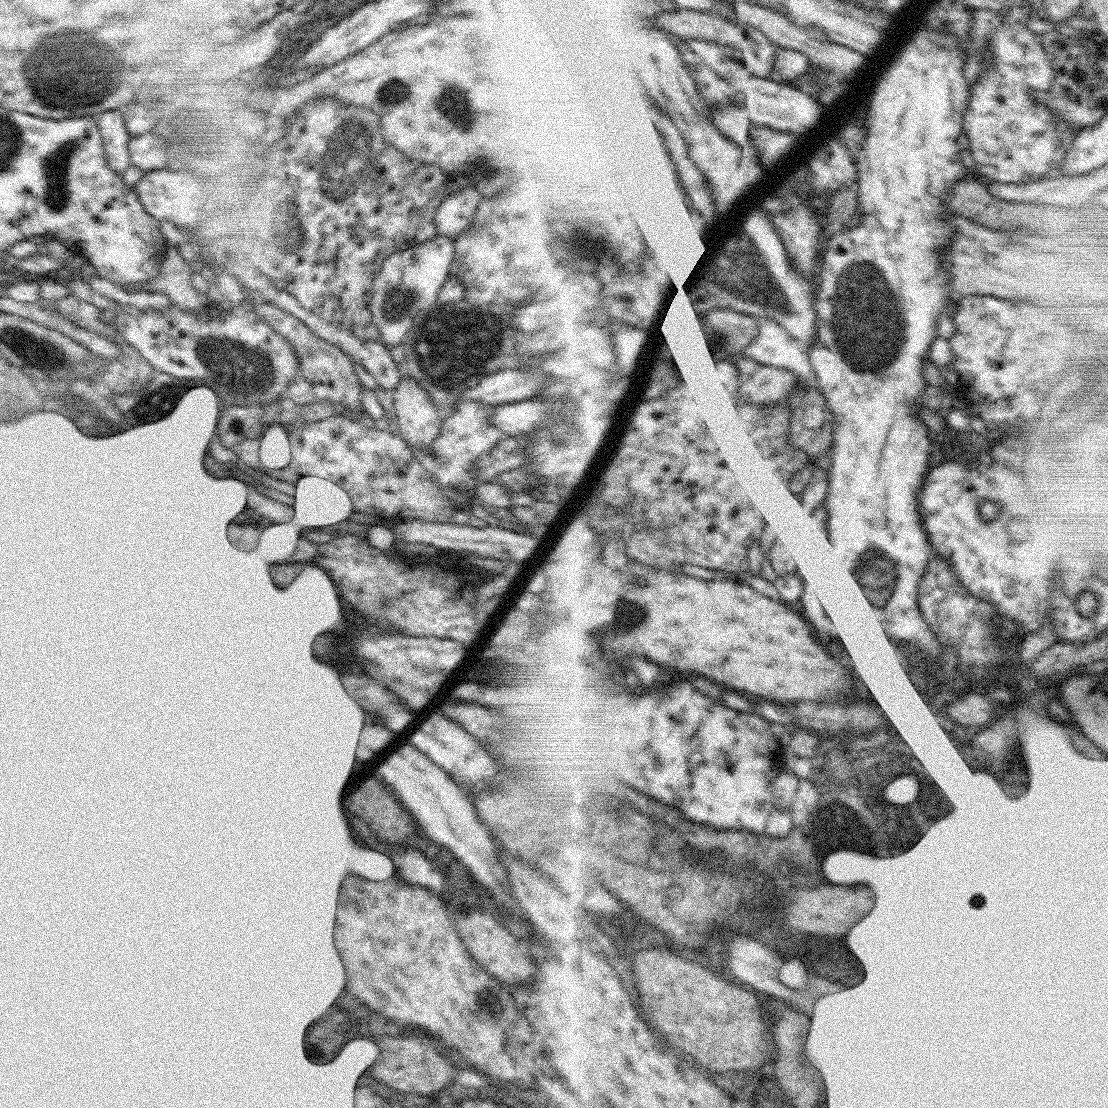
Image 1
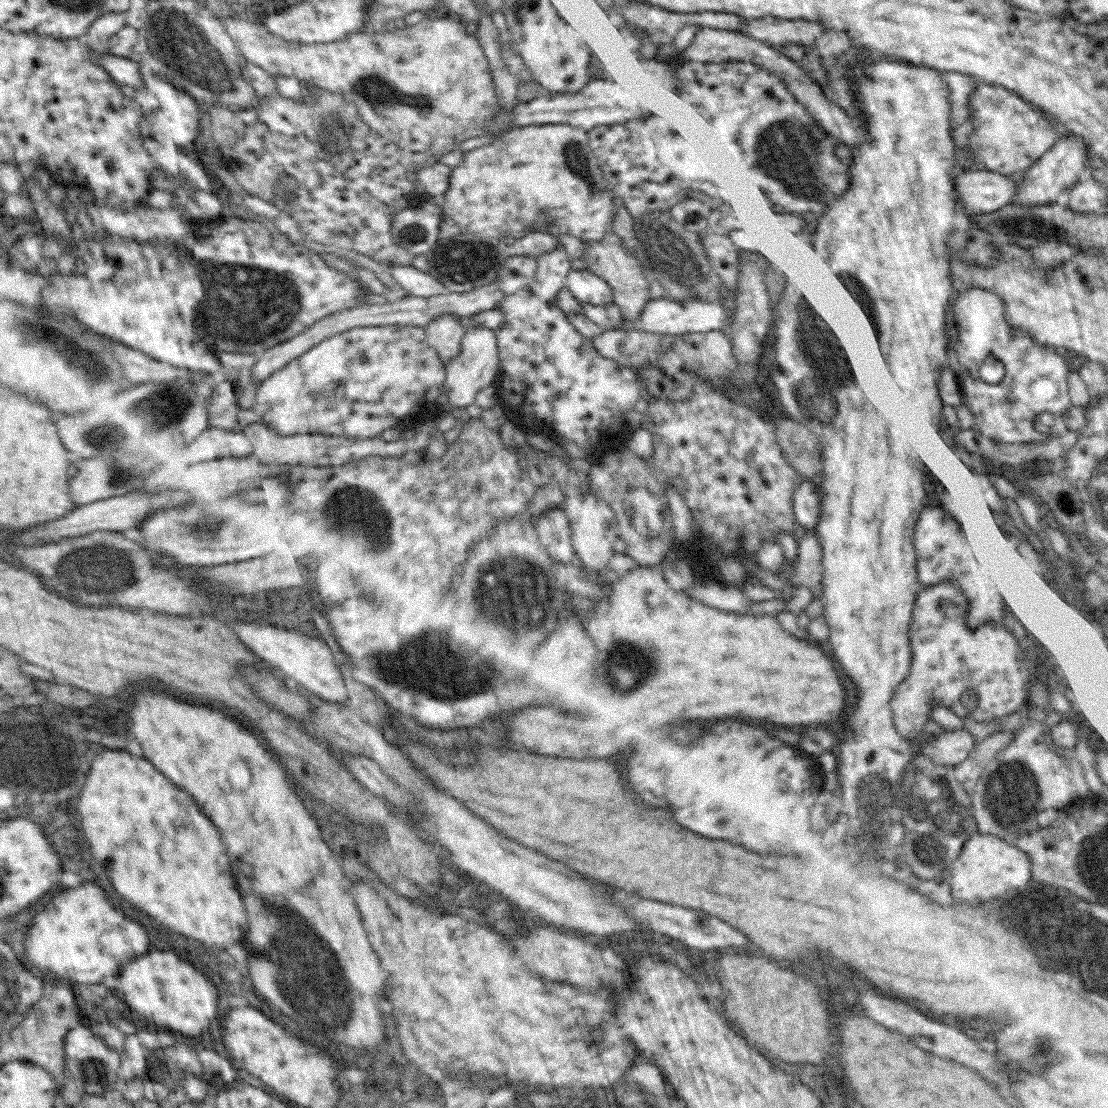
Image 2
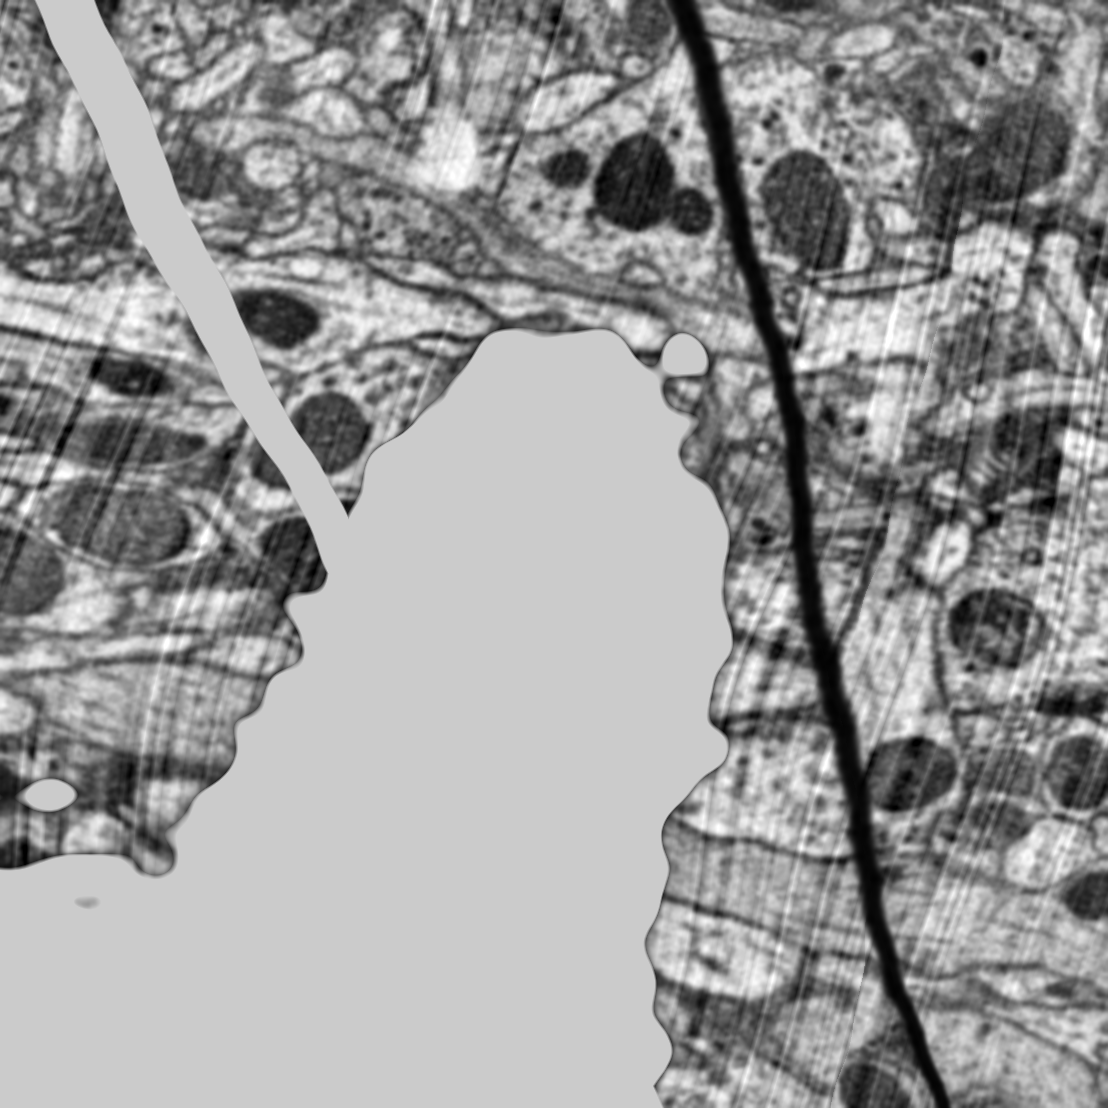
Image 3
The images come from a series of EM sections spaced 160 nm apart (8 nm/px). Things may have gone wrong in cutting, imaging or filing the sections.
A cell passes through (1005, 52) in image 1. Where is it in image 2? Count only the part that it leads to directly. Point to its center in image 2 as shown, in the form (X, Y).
(1010, 138)

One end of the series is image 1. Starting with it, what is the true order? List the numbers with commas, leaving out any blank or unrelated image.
1, 2, 3

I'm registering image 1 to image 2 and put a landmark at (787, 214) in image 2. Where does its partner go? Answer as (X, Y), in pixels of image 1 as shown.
(814, 207)

